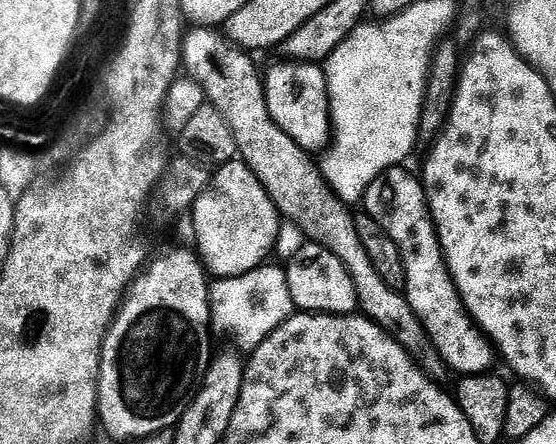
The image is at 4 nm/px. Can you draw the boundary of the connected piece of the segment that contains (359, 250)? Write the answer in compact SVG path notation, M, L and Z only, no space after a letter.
M193 28L193 31L190 34L188 31L183 38L184 73L188 77L194 78L205 89L208 105L219 108L219 112L223 112L223 120L227 120L227 124L235 136L240 161L246 162L251 168L251 172L255 172L259 184L263 184L267 196L271 196L278 214L286 223L294 222L309 237L306 239L312 245L327 248L327 252L331 252L335 256L339 256L339 260L343 260L343 268L347 268L347 272L353 278L353 283L357 289L357 304L360 313L364 317L371 319L376 326L387 331L416 360L417 365L430 378L442 380L441 378L450 377L451 371L449 367L446 366L445 361L441 359L437 350L434 349L433 342L425 335L425 329L421 321L415 316L408 298L405 297L404 293L392 290L390 286L383 284L383 280L380 279L379 274L372 267L371 260L367 257L367 248L363 248L363 244L359 240L354 211L349 211L352 209L329 187L329 181L321 173L320 165L316 161L312 162L309 159L312 158L310 151L299 148L299 144L295 144L295 140L291 140L291 136L287 136L275 124L275 120L267 108L265 84L262 75L260 73L257 75L257 66L249 58L252 57L240 47L234 45L217 28Z

